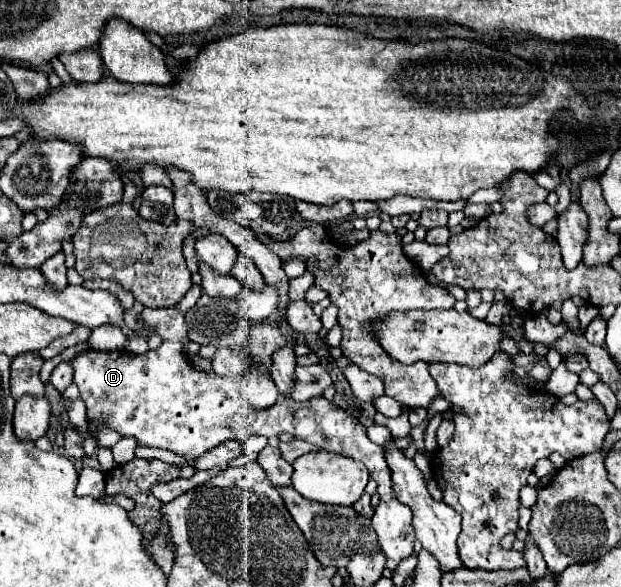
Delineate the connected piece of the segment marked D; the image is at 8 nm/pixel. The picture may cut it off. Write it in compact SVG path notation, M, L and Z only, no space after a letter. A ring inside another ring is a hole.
M192 285L192 289L174 307L144 307L139 322L162 333L162 345L156 351L130 355L124 351L86 349L68 361L74 369L74 383L80 389L80 399L86 405L88 419L98 429L110 427L122 437L134 437L144 447L162 447L178 455L200 457L228 439L246 441L250 435L272 437L286 431L324 451L362 461L368 467L370 477L378 483L380 503L374 509L372 527L378 535L380 547L386 557L396 563L410 557L414 553L412 511L402 505L392 491L390 467L386 467L384 449L368 439L366 427L352 413L336 407L324 397L310 401L282 401L266 411L254 411L247 399L247 374L246 377L218 377L190 367L188 355L184 353L190 343L184 315L196 305L202 293L200 285Z

